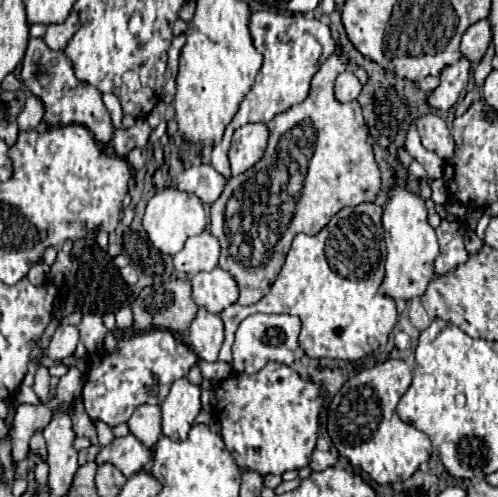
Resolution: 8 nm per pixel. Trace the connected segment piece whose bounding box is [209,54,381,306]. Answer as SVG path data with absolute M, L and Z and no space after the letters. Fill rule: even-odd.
M347 56L327 58L319 72L311 80L309 96L289 110L281 112L267 122L269 142L263 158L249 168L245 174L231 176L219 200L211 206L211 234L221 242L219 268L233 274L239 284L239 304L257 304L271 288L279 276L285 256L291 248L295 234L319 234L329 220L347 206L357 206L361 202L375 202L381 188L381 174L373 158L373 150L367 144L367 128L361 116L361 106L353 102L337 102L333 96L333 82L337 74L345 72L349 66Z

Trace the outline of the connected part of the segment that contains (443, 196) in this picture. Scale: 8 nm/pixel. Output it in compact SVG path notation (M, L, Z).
M443 179L433 180L431 183L431 199L436 205L442 205L448 200L448 190Z

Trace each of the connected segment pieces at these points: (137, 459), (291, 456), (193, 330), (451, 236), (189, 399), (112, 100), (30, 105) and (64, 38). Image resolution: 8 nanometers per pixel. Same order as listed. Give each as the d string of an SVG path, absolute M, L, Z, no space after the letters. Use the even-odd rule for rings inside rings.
M125 436L125 438L115 438L109 446L105 446L97 454L97 466L99 464L113 464L115 468L121 470L125 478L131 478L135 472L139 472L149 460L151 460L151 450L147 450L135 436Z
M271 362L261 372L225 380L217 390L217 408L225 446L243 472L253 470L261 476L283 474L309 464L319 430L321 396L319 384L301 380L293 368Z
M199 308L195 320L191 322L186 337L187 343L199 354L199 358L207 362L215 362L219 348L224 341L224 324L221 316Z
M443 219L435 232L440 247L439 258L435 260L435 274L447 274L463 264L469 256L463 240L466 227L459 220L449 222Z
M187 378L175 380L169 396L161 404L163 410L163 434L171 440L185 440L195 416L201 410L199 402L201 388L191 384Z
M113 93L102 94L102 100L110 113L113 125L116 129L121 128L123 110L119 99Z
M27 94L27 102L25 102L23 110L19 112L19 130L29 131L35 129L42 122L43 114L45 114L43 102L37 96Z
M71 12L65 22L47 26L47 34L43 40L51 50L63 50L67 46L67 42L73 38L73 34L77 32L77 28L79 28L79 16L75 12Z

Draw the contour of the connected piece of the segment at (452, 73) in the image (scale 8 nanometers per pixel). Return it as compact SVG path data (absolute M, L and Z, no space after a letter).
M463 58L457 64L447 66L441 72L441 84L433 90L433 96L429 100L431 106L441 108L441 110L449 110L459 100L459 94L469 80L469 70L463 72L461 62L463 62Z

